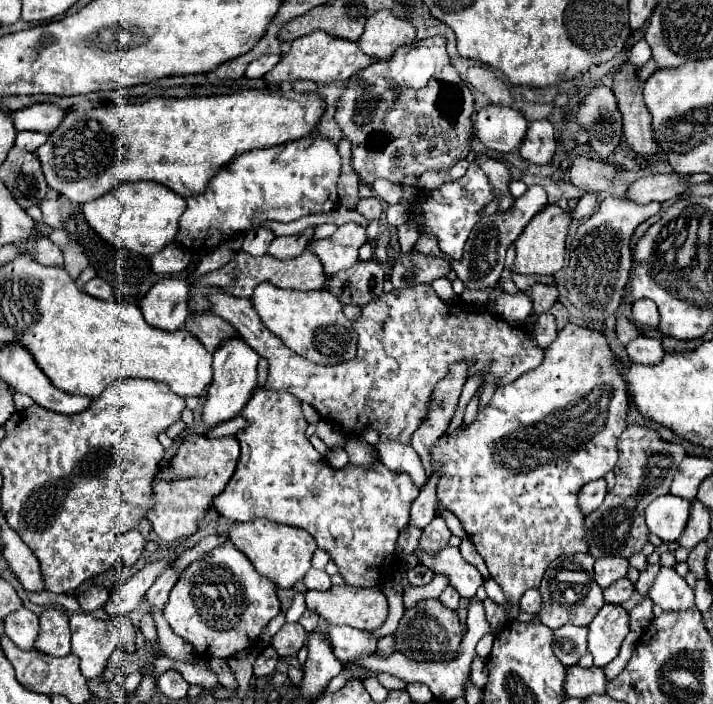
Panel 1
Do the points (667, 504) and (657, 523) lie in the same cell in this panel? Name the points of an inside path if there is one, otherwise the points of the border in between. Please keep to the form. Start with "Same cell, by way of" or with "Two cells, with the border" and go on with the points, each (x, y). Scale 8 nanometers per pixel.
Same cell, by way of (659, 514)

